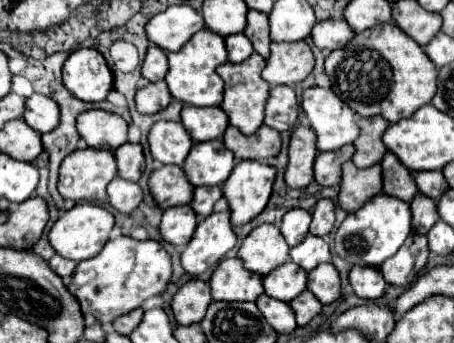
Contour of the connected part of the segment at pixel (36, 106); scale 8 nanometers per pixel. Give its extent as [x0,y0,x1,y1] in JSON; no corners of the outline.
[24,94,60,134]

